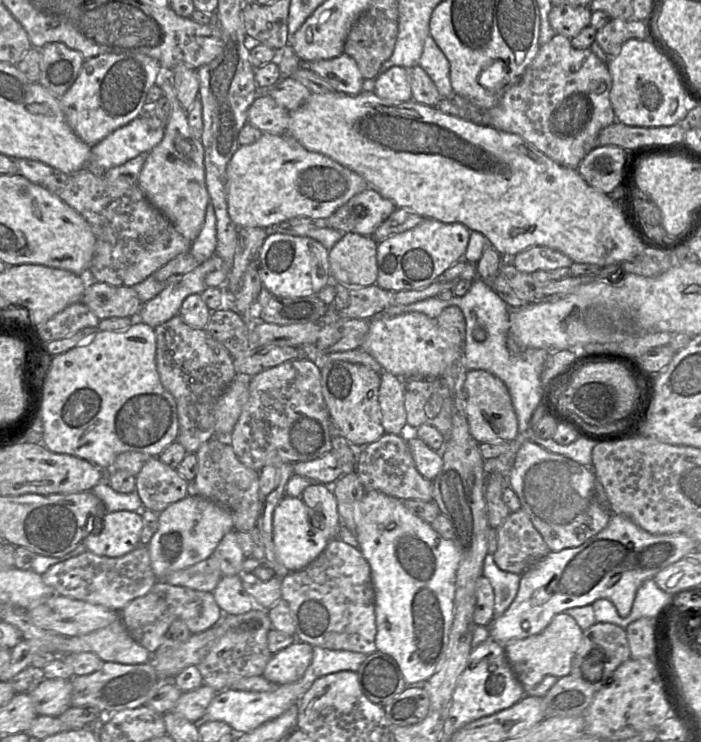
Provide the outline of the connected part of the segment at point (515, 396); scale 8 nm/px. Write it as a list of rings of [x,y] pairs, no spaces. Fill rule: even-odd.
[[[476,278],[472,283],[471,288],[464,296],[453,296],[450,300],[447,301],[441,301],[438,299],[438,297],[430,297],[413,304],[391,306],[382,311],[381,315],[378,316],[394,317],[409,312],[421,312],[430,318],[437,319],[442,311],[450,306],[459,307],[462,310],[466,321],[464,351],[462,353],[462,363],[464,366],[468,369],[468,371],[486,370],[500,378],[509,390],[513,407],[518,419],[518,425],[520,425],[521,417],[523,421],[525,421],[525,414],[528,413],[528,410],[530,410],[530,420],[532,411],[534,408],[536,409],[538,405],[540,405],[541,394],[543,392],[541,373],[549,351],[544,348],[525,348],[522,353],[517,355],[511,354],[509,352],[507,347],[507,338],[509,335],[509,306],[489,285],[486,284],[486,282],[484,282],[483,279]],[[476,327],[481,327],[486,331],[487,338],[485,341],[478,342],[474,339],[473,331]]]

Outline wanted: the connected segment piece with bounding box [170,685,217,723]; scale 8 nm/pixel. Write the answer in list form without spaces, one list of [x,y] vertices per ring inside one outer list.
[[[207,685],[183,692],[170,712],[174,712],[192,723],[200,723],[204,720],[207,707],[216,694],[217,691]]]

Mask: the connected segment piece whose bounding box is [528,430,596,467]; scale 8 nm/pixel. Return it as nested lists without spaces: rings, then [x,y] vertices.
[[[531,430],[531,438],[528,441],[533,441],[546,450],[563,455],[583,466],[592,467],[592,450],[596,445],[594,441],[578,436],[574,442],[561,445],[553,438],[540,438],[534,435],[534,430]]]

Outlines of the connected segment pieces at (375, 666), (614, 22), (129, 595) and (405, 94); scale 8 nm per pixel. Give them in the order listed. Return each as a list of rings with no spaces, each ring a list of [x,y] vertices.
[[[378,650],[366,657],[357,675],[364,695],[380,706],[408,687],[396,661]]]
[[[634,18],[611,19],[606,25],[597,30],[595,41],[609,57],[616,57],[622,45],[629,39],[644,40],[646,38],[642,20]]]
[[[142,544],[121,557],[98,556],[85,551],[51,566],[41,576],[53,593],[102,605],[118,612],[132,600],[146,595],[158,581],[152,570],[148,548]]]
[[[393,66],[384,73],[377,75],[373,92],[384,99],[412,100],[409,71],[401,66]]]

